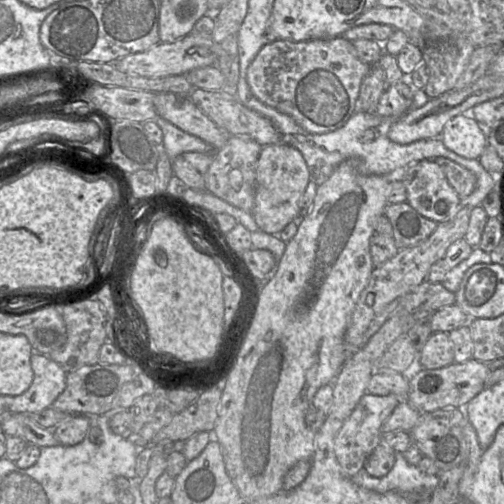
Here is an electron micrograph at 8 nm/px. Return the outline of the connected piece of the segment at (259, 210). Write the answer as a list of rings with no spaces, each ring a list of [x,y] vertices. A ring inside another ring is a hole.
[[[276,143],[276,144],[271,144],[271,145],[266,145],[264,147],[262,147],[261,152],[259,154],[259,158],[258,158],[258,162],[257,162],[257,170],[256,170],[256,197],[255,197],[255,204],[254,207],[252,209],[252,215],[259,227],[260,230],[268,233],[268,234],[272,234],[272,235],[279,235],[280,232],[287,226],[287,224],[289,224],[292,221],[296,222],[297,225],[297,221],[300,218],[300,208],[299,208],[299,201],[301,199],[301,197],[303,196],[306,187],[309,183],[309,181],[311,181],[312,179],[312,170],[307,166],[302,154],[300,153],[300,151],[298,151],[296,148],[291,147],[287,144],[284,143]]]

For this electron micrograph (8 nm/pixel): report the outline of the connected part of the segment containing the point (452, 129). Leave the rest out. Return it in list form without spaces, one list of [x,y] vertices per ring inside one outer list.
[[[457,115],[445,124],[440,140],[447,149],[461,157],[479,159],[487,147],[487,140],[477,122]]]

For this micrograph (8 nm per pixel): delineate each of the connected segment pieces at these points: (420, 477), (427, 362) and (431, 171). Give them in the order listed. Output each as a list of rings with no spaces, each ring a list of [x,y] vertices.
[[[395,453],[395,463],[388,474],[381,478],[372,477],[363,468],[351,480],[358,486],[377,492],[397,492],[410,497],[423,498],[431,495],[439,484],[439,474],[428,475],[417,465],[409,464],[403,453]]]
[[[432,333],[419,352],[419,360],[424,369],[438,369],[454,363],[453,342],[448,333]]]
[[[434,160],[408,166],[403,177],[407,203],[420,215],[438,224],[452,219],[461,208],[461,198]]]

